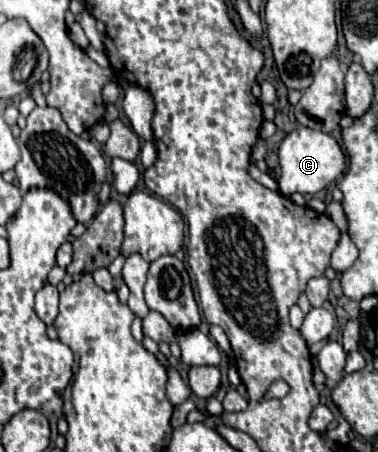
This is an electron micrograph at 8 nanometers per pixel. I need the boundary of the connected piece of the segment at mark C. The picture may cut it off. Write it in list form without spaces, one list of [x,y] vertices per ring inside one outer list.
[[[299,127],[291,131],[279,145],[279,165],[281,165],[281,177],[279,177],[279,191],[283,195],[303,193],[303,195],[315,195],[321,189],[327,189],[331,183],[335,183],[343,171],[345,171],[345,155],[339,147],[339,143],[323,131]]]

